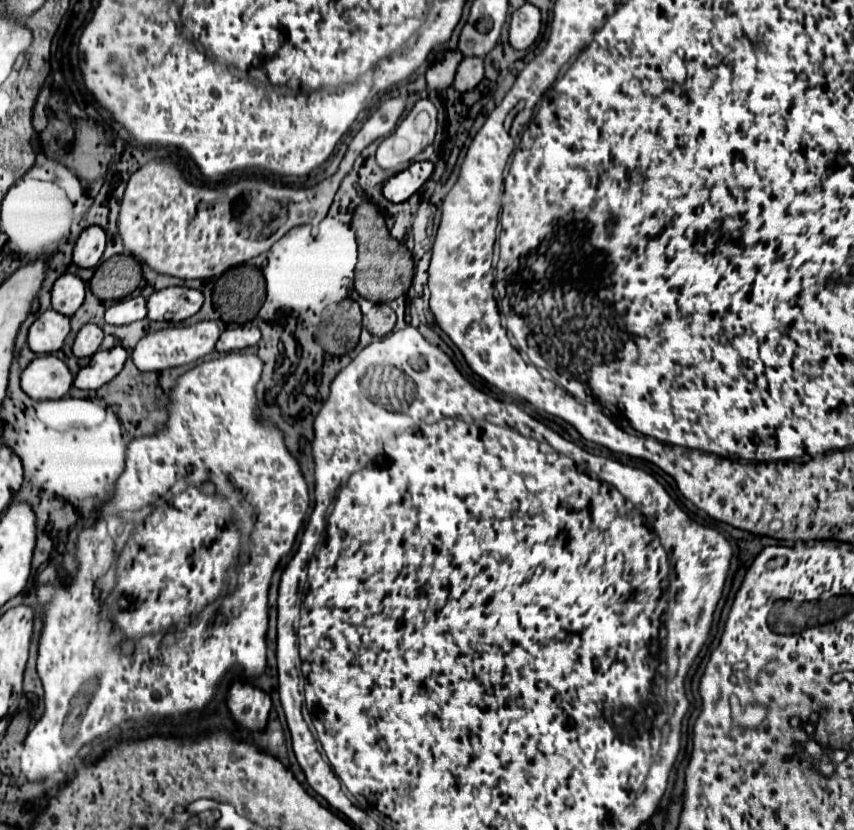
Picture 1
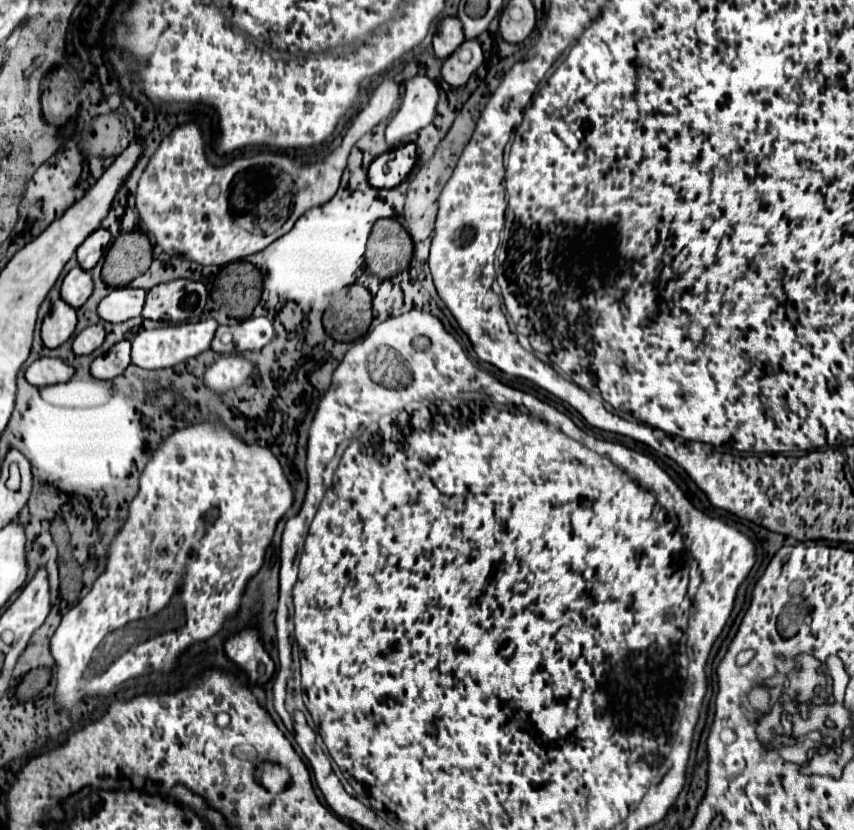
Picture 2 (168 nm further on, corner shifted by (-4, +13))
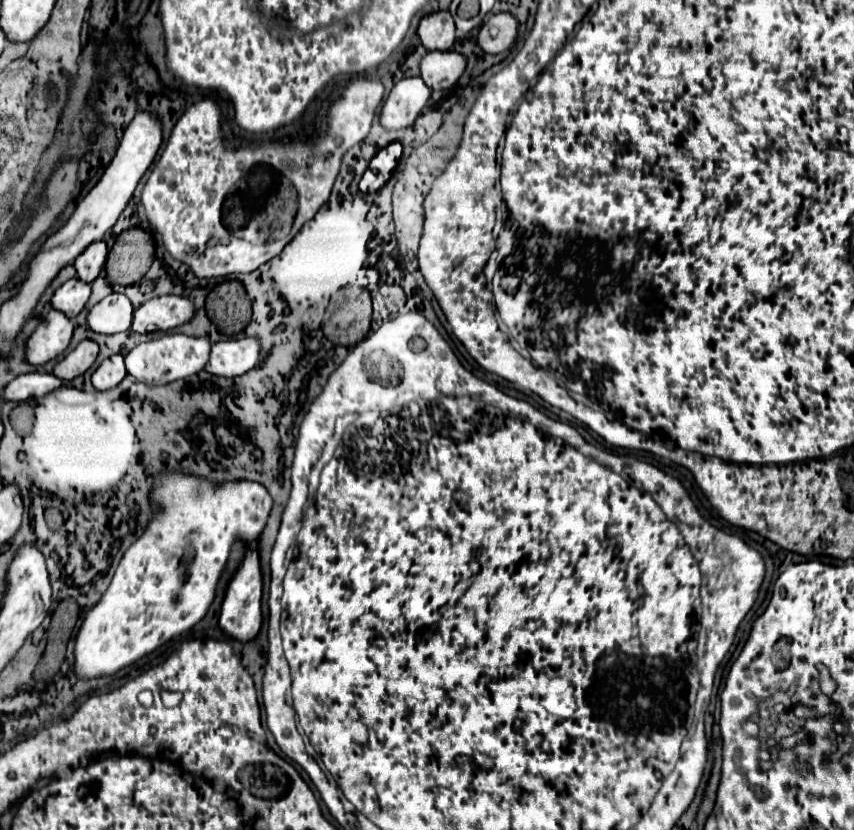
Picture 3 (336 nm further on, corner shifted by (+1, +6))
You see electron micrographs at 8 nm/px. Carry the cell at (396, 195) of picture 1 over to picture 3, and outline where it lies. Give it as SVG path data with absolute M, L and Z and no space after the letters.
M390 143L386 147L382 147L376 153L376 157L372 157L368 169L364 171L364 175L360 179L360 191L364 191L364 193L378 191L392 177L400 155L402 155L400 143Z

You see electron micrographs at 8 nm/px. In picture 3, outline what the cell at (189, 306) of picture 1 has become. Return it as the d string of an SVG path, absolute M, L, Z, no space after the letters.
M162 295L142 303L134 311L132 329L136 333L148 331L168 331L178 325L184 325L194 315L194 305L186 297Z

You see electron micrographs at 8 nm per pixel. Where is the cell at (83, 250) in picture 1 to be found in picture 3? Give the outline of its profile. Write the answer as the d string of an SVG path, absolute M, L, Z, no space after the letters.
M96 241L90 247L86 247L76 259L78 277L84 283L92 283L100 275L102 267L106 263L106 255L108 255L108 249L106 249L104 241Z

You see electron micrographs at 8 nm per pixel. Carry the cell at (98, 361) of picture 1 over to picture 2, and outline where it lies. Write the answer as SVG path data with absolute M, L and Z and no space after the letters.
M121 340L107 354L97 356L91 362L91 374L99 380L111 380L111 378L123 374L123 370L129 364L131 364L131 342Z

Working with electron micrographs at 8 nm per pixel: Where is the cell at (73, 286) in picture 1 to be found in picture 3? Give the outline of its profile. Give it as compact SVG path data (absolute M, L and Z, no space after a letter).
M74 277L66 281L60 289L56 289L56 293L52 295L52 307L56 311L62 311L68 319L74 319L86 305L88 297L90 297L90 285Z

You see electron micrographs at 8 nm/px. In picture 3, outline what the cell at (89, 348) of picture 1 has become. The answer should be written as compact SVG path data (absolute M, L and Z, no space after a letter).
M82 341L74 351L70 351L56 367L54 375L64 381L72 381L74 377L86 373L98 357L98 345L94 341Z

